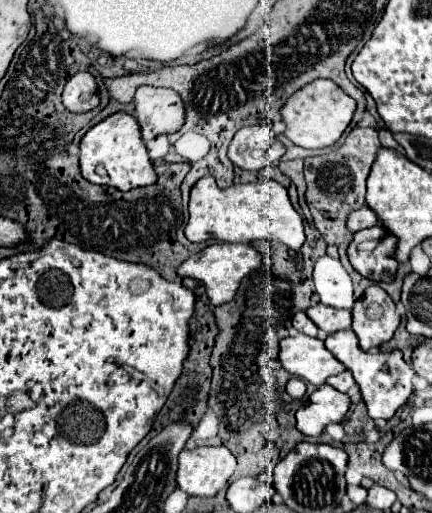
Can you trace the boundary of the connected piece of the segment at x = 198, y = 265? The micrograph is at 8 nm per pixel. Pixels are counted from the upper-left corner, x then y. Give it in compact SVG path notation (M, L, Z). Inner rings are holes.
M213 244L213 246L207 246L205 250L201 250L199 254L193 254L189 256L179 268L177 268L177 276L179 278L193 278L197 282L201 282L207 290L207 296L209 296L209 304L211 308L215 306L221 306L223 302L231 302L241 280L259 268L263 260L263 254L257 252L255 248L247 246L247 244Z

